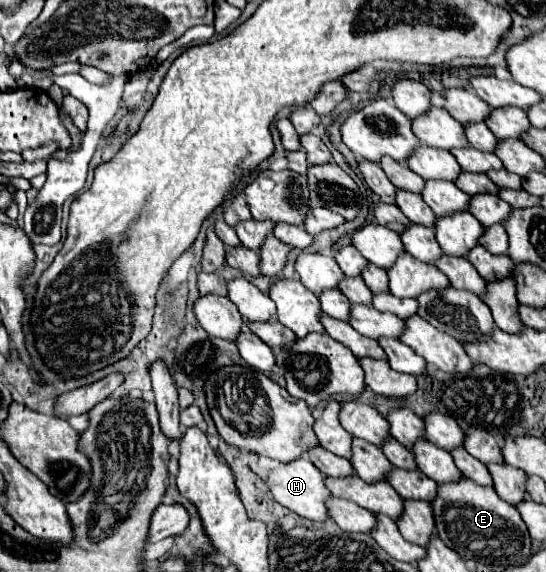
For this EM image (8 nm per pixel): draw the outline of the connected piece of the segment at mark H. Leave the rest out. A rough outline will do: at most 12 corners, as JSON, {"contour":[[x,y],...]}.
{"contour":[[307,457],[265,479],[275,501],[325,521],[331,495]]}

